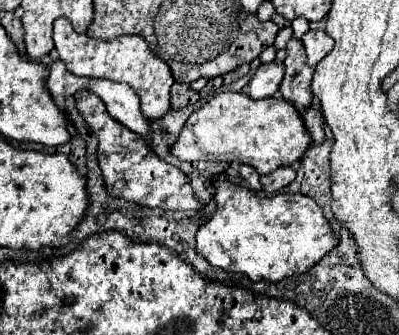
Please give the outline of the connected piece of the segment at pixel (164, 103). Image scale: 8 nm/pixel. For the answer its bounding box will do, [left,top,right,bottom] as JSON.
[54,18,174,120]

